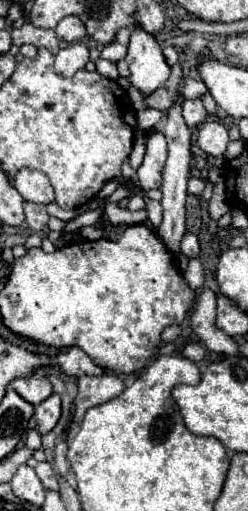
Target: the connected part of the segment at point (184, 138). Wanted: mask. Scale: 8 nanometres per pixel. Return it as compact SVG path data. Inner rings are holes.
M176 101L172 105L172 109L168 111L166 119L162 121L162 133L166 135L168 141L168 159L162 171L162 207L164 207L164 219L162 225L158 227L158 235L160 239L166 243L166 247L178 255L180 253L180 241L186 233L186 213L184 213L184 203L186 203L186 185L188 185L188 177L190 177L190 159L192 159L192 151L190 151L190 129L184 123L182 117L182 109L180 109L180 101Z

